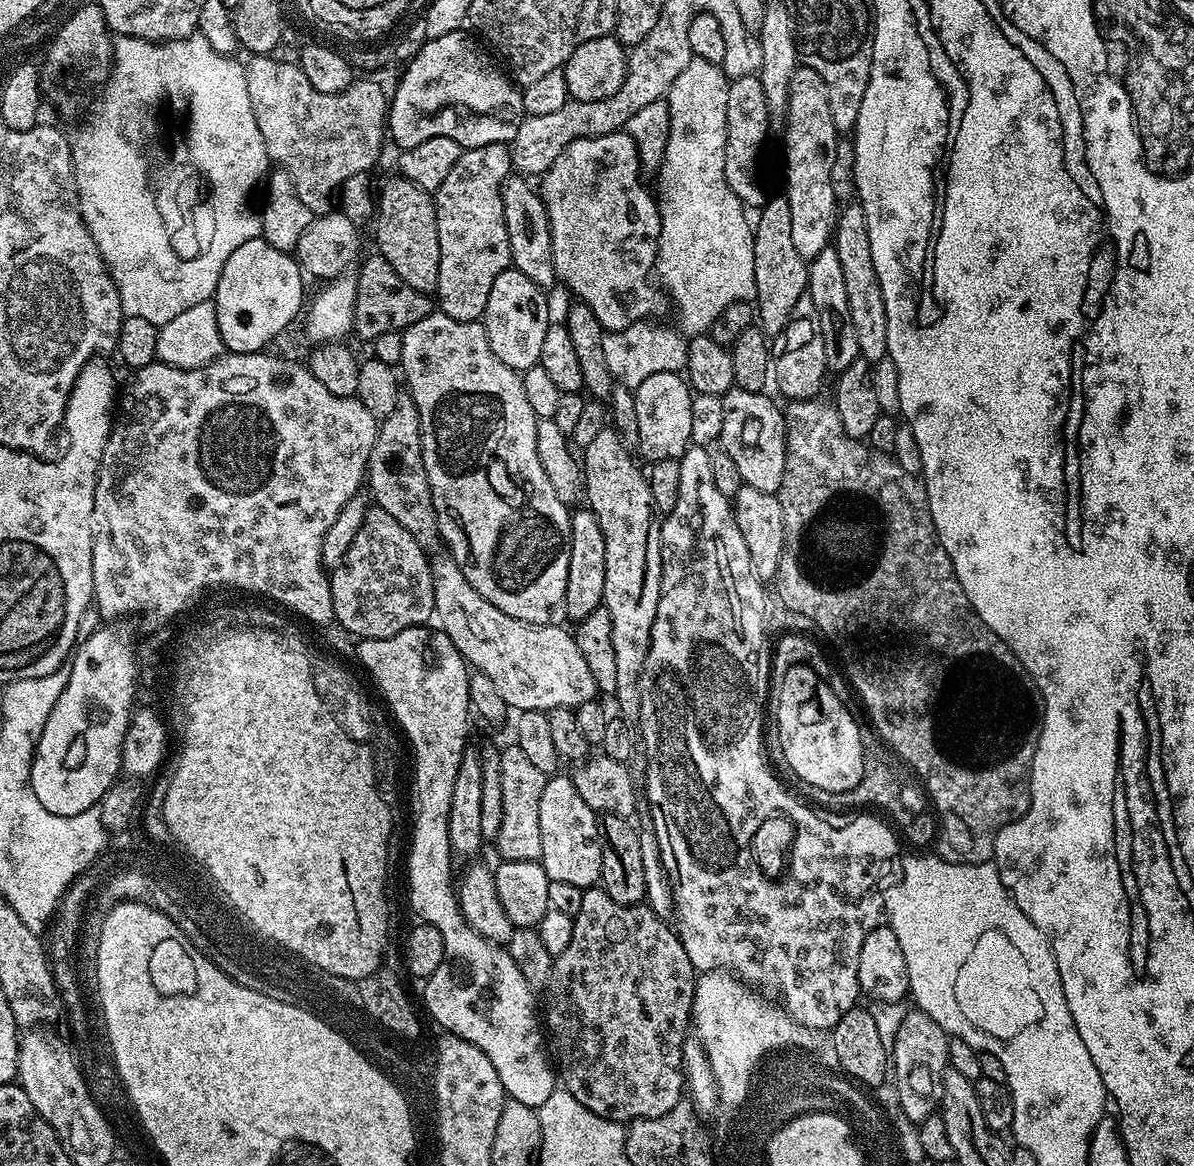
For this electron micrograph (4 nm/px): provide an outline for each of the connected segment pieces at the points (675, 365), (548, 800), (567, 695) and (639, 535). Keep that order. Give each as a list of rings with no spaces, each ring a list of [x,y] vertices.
[[[639,320],[620,331],[607,331],[603,336],[602,348],[607,368],[615,381],[631,390],[641,385],[651,374],[680,372],[688,363],[688,340],[677,329],[668,330],[652,320]]]
[[[553,775],[544,781],[542,802],[538,806],[538,826],[542,834],[539,861],[549,880],[570,882],[570,886],[587,890],[601,883],[602,846],[598,813],[582,802],[582,794],[578,794],[571,775],[560,775]]]
[[[450,554],[444,556],[433,555],[430,560],[432,566],[432,581],[434,582],[434,602],[436,603],[435,619],[440,619],[439,627],[454,642],[454,646],[464,657],[465,661],[475,671],[486,674],[498,686],[498,694],[502,694],[509,709],[520,712],[547,713],[550,708],[576,709],[578,705],[588,700],[597,699],[598,689],[590,668],[586,666],[586,658],[576,645],[576,637],[571,631],[556,628],[551,624],[524,624],[521,620],[510,618],[510,614],[502,614],[498,606],[486,602],[470,582],[466,582],[466,574],[458,566],[458,562]]]
[[[608,426],[585,446],[584,456],[582,452],[582,492],[586,500],[588,496],[587,507],[598,518],[606,542],[602,606],[610,614],[614,666],[618,666],[614,699],[620,703],[619,715],[629,722],[635,721],[640,714],[640,675],[648,657],[662,582],[661,521],[652,504],[645,473],[642,468],[640,472],[632,458],[633,453],[623,448],[619,432]]]

